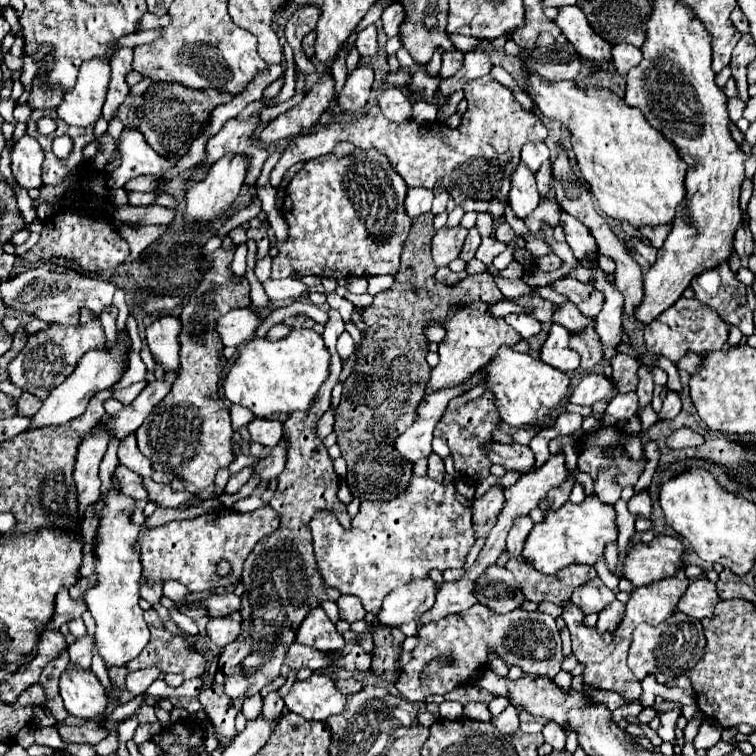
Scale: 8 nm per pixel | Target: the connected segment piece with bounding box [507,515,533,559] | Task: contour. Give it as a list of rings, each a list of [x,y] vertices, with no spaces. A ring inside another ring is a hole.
[[[525,515],[525,517],[519,517],[515,523],[513,523],[513,529],[509,531],[509,537],[507,537],[507,551],[511,557],[517,557],[521,559],[521,551],[523,551],[523,543],[529,535],[529,531],[533,529],[533,521]]]

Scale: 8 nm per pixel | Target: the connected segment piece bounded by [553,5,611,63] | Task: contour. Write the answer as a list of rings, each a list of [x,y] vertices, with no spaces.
[[[573,5],[573,7],[561,7],[557,17],[553,19],[553,23],[561,29],[561,33],[565,35],[565,39],[575,45],[575,49],[579,51],[581,57],[587,59],[595,59],[599,63],[609,61],[611,57],[611,45],[601,39],[591,25],[587,23],[583,11]]]

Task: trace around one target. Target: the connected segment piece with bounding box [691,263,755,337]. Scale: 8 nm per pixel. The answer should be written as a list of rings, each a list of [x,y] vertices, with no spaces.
[[[727,263],[713,267],[691,281],[695,299],[715,309],[727,325],[735,325],[743,335],[753,335],[753,311],[747,305],[745,285],[735,279]]]

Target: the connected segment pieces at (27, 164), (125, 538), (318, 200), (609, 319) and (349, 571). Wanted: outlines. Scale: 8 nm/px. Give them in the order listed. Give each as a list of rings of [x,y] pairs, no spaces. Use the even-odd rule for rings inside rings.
[[[23,135],[11,153],[13,177],[23,189],[41,187],[41,163],[43,163],[41,145],[33,137]]]
[[[113,481],[113,487],[109,489],[109,495],[107,495],[107,505],[105,505],[101,521],[99,521],[99,539],[101,539],[101,543],[95,547],[95,577],[97,577],[97,583],[83,593],[83,599],[85,599],[93,619],[97,623],[97,629],[95,629],[97,653],[103,657],[107,669],[111,669],[111,667],[125,667],[149,643],[149,629],[147,629],[147,623],[143,619],[143,609],[139,607],[141,561],[139,561],[139,555],[133,549],[133,543],[137,539],[137,533],[139,533],[139,527],[135,527],[131,523],[131,519],[129,519],[133,509],[135,509],[135,499],[125,497],[117,489],[117,481]]]
[[[355,149],[355,153],[347,157],[335,157],[333,153],[321,155],[317,159],[309,159],[305,167],[293,175],[285,189],[285,199],[281,213],[289,227],[289,237],[285,241],[277,241],[277,257],[273,259],[271,279],[295,277],[301,279],[305,275],[317,277],[365,277],[367,275],[395,275],[399,269],[399,257],[403,241],[411,229],[411,219],[405,213],[403,201],[407,195],[407,185],[397,177],[397,171],[389,165],[389,159],[375,149],[363,151]],[[365,225],[387,225],[381,237],[371,235]]]
[[[589,259],[589,261],[581,261],[579,265],[585,269],[593,271],[591,277],[591,285],[595,289],[599,289],[605,295],[605,303],[601,313],[595,317],[595,331],[599,333],[601,345],[603,349],[609,347],[617,347],[621,343],[621,313],[623,313],[623,297],[621,293],[617,293],[615,285],[611,281],[607,281],[607,275],[599,269],[597,259]]]
[[[413,477],[409,489],[389,503],[363,501],[361,511],[353,519],[351,531],[335,521],[333,513],[321,511],[311,521],[313,531],[313,547],[319,571],[329,587],[339,589],[345,595],[355,595],[363,601],[363,607],[369,613],[379,613],[383,599],[399,585],[407,585],[417,577],[427,577],[429,569],[445,571],[449,567],[463,567],[469,549],[475,543],[473,537],[473,513],[471,507],[463,505],[455,497],[455,485],[443,485],[429,477]]]

